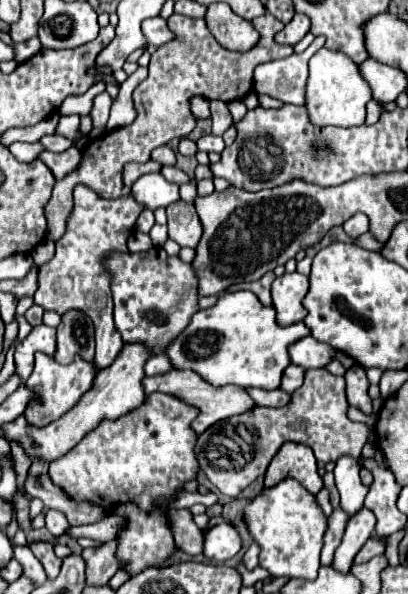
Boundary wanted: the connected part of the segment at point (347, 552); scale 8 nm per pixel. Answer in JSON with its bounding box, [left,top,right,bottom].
[332,507,376,571]

